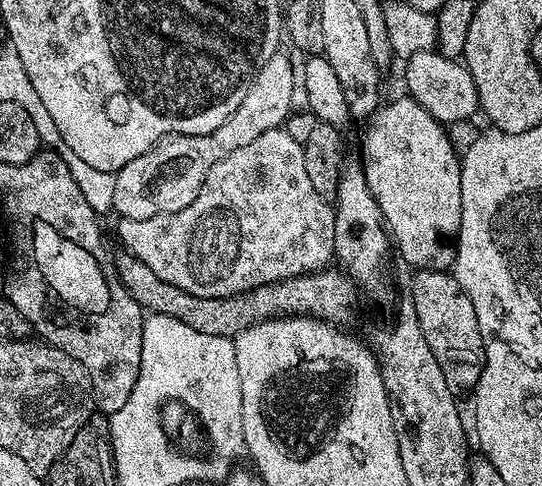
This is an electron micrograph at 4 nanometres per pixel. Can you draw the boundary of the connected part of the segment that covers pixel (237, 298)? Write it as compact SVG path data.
M119 252L119 255L116 253L113 261L121 284L144 311L161 316L173 316L173 320L181 320L181 324L189 324L189 328L205 332L207 338L221 336L234 339L236 334L240 334L253 324L283 320L287 315L311 315L323 319L327 324L337 324L333 322L343 322L350 316L351 309L355 306L355 294L357 298L355 283L339 268L314 270L311 274L302 274L268 286L259 286L256 290L248 290L245 294L214 298L193 296L173 284L162 282L144 262L126 252Z

